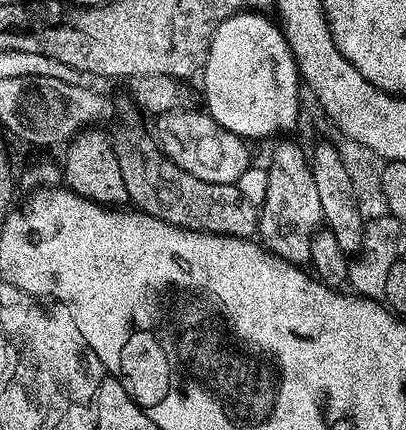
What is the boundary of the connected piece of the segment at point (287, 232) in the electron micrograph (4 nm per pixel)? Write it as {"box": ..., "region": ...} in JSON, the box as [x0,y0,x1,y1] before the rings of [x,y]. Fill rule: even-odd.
{"box":[257,140,322,264],"region":[[[281,140],[273,150],[273,163],[269,166],[265,199],[259,202],[257,234],[259,241],[270,254],[288,262],[305,264],[311,256],[311,240],[322,225],[318,189],[310,159],[293,142]]]}

